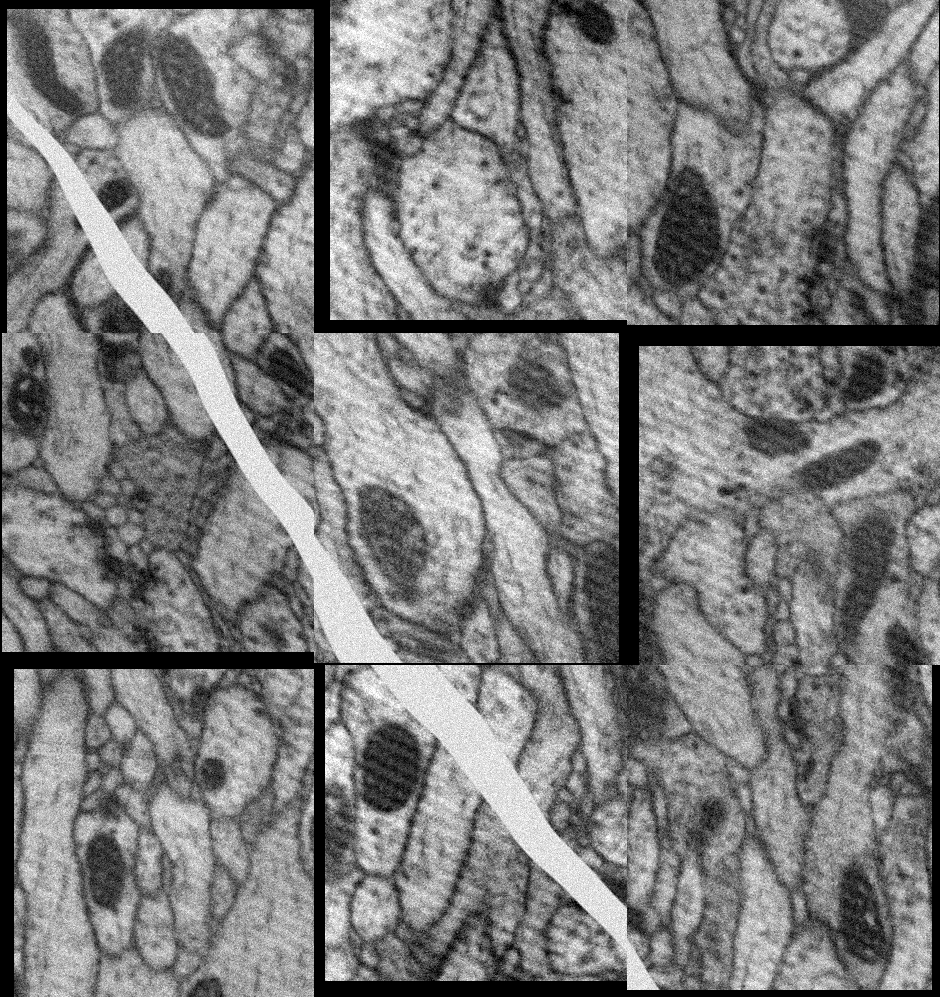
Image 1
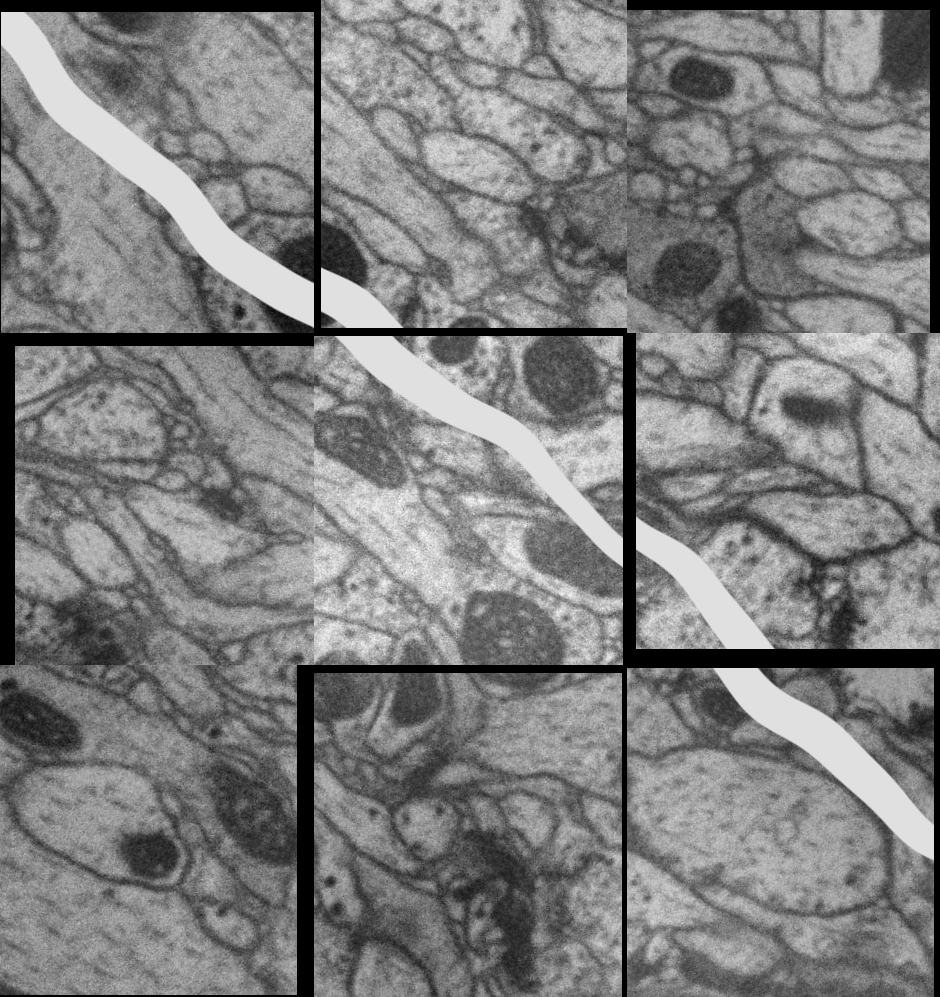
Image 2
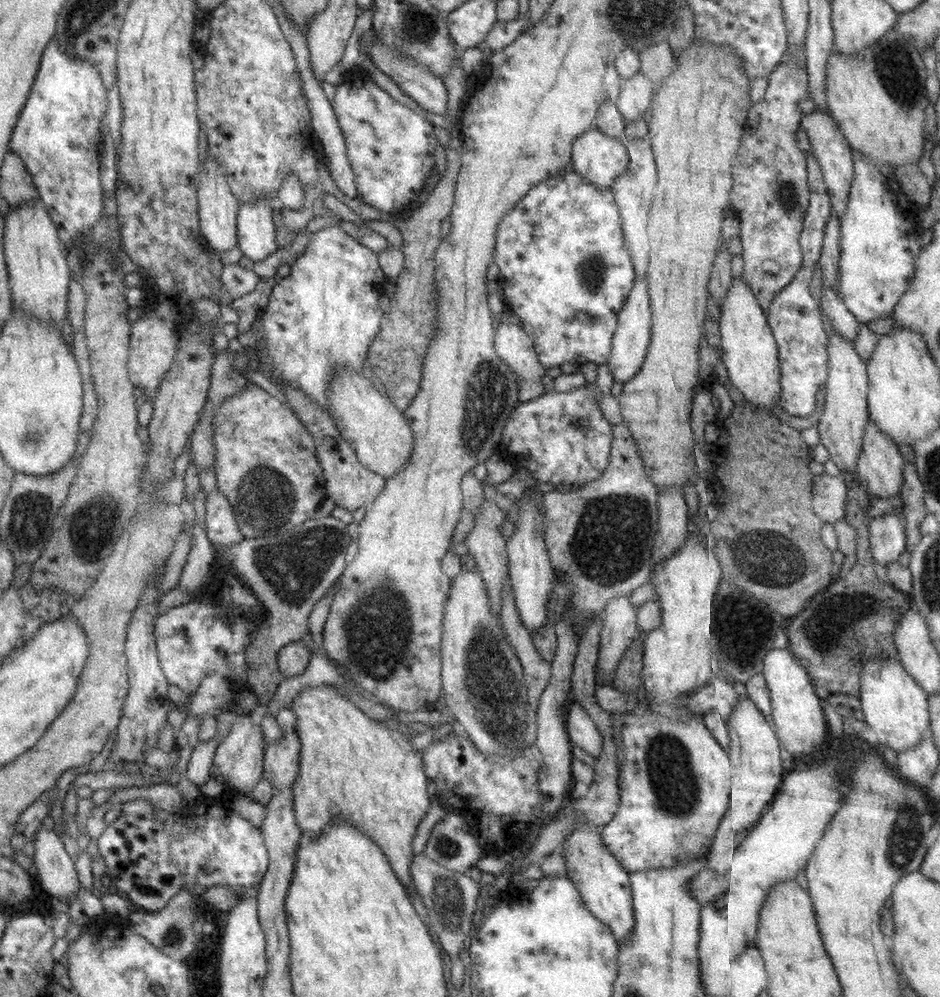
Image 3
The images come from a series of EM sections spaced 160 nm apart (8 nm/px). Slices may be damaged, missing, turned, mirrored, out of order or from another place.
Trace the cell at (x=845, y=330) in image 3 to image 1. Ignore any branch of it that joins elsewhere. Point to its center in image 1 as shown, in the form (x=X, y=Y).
(x=183, y=826)

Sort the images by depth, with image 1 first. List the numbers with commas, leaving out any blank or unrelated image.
1, 2, 3

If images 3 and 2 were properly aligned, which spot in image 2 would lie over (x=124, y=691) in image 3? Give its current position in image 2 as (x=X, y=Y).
(x=441, y=904)

